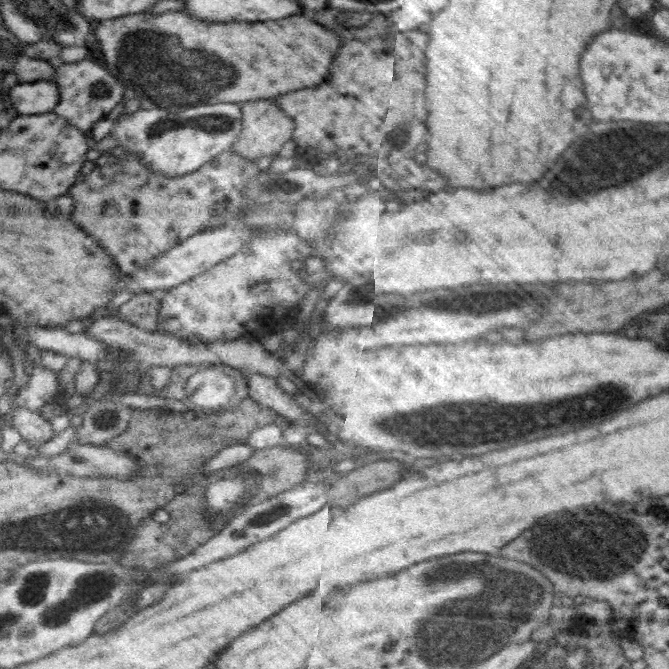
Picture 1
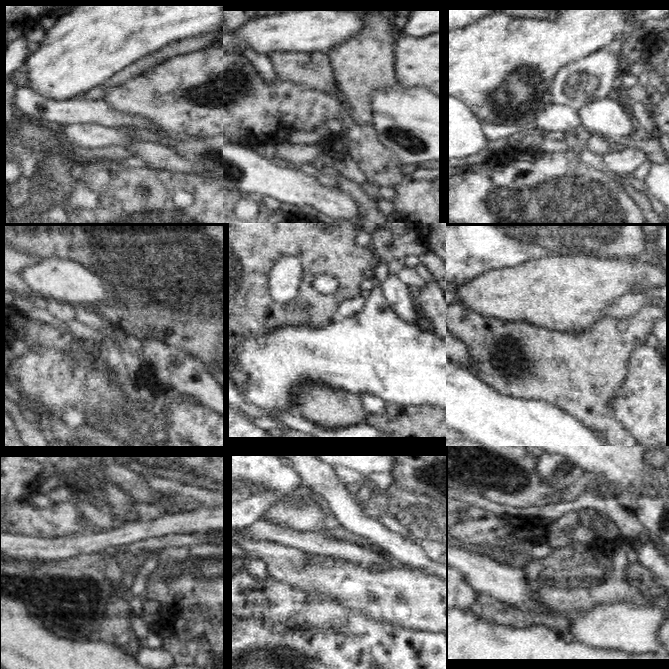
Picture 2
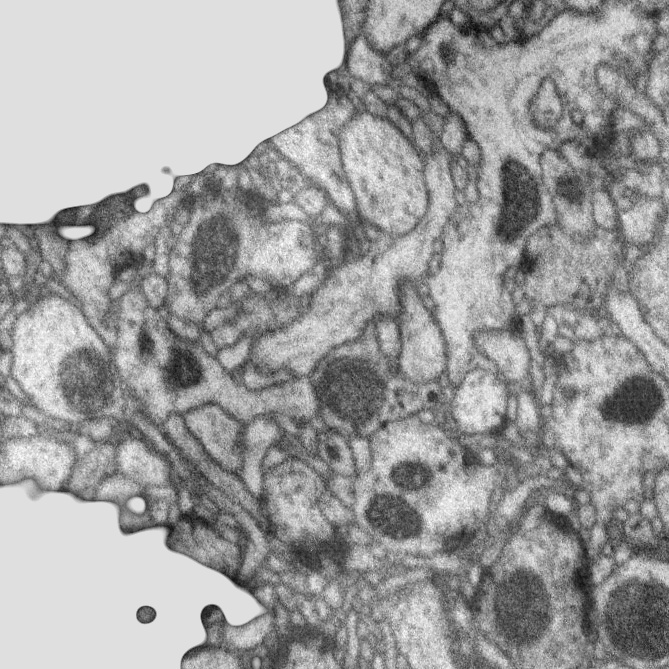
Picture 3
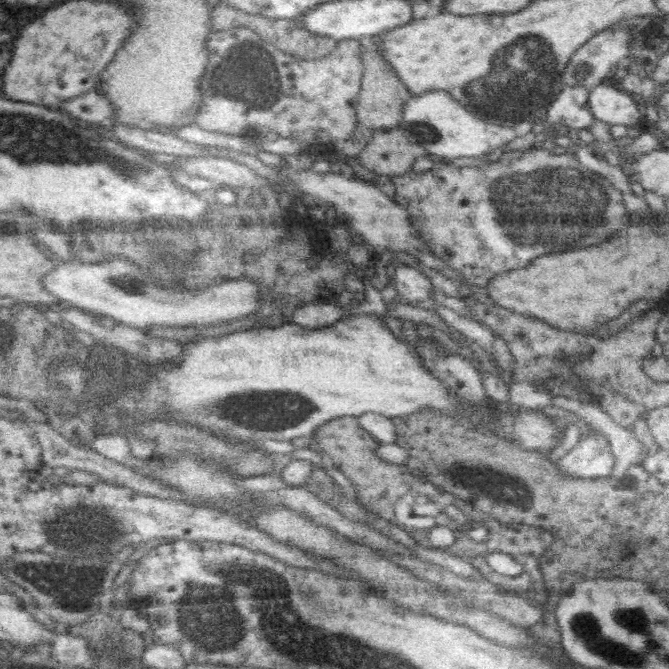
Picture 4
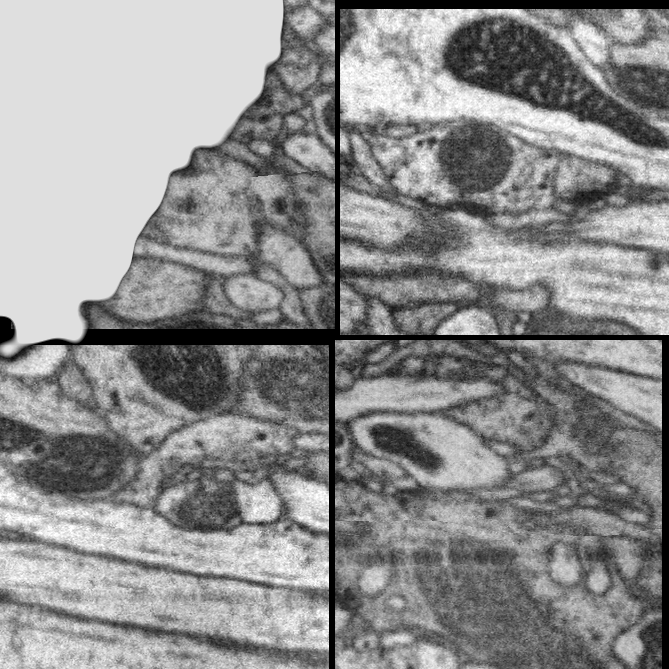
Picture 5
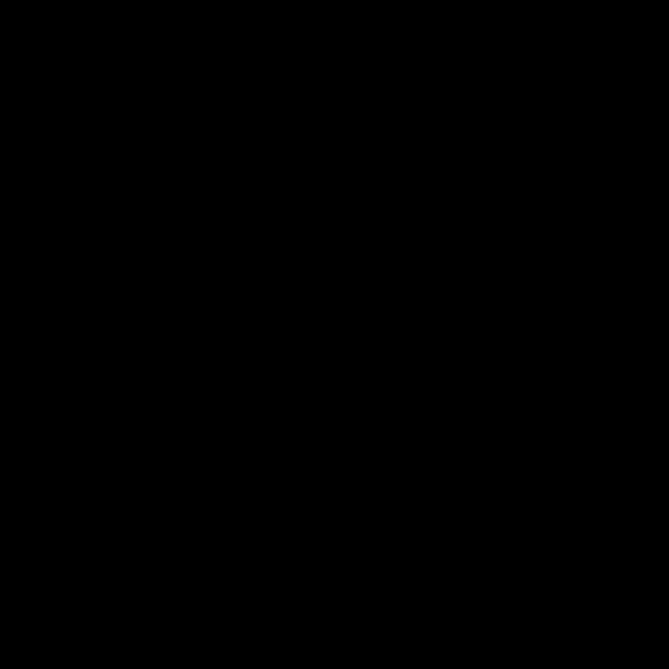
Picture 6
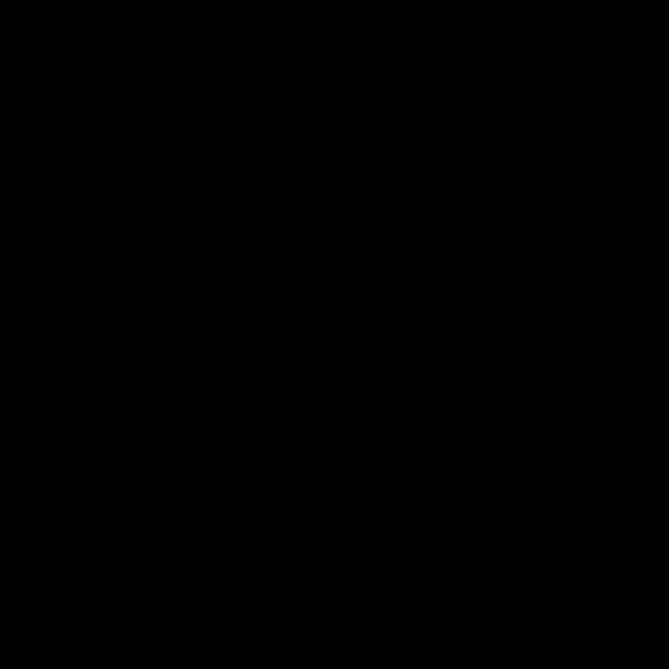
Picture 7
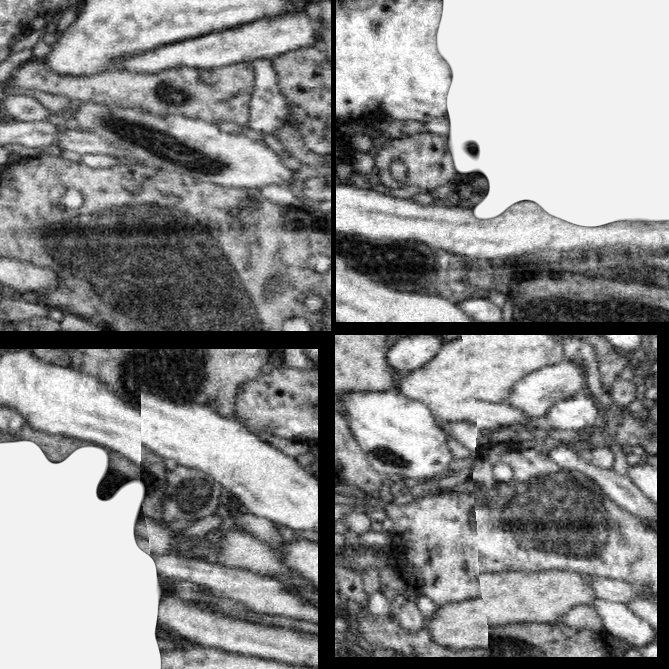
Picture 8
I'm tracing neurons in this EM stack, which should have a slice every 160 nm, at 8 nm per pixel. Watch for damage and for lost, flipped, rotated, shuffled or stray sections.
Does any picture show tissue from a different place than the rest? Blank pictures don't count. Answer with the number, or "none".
3

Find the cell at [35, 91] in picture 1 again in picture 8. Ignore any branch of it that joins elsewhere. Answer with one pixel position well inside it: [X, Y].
[580, 412]

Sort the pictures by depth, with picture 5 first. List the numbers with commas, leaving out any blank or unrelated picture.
5, 8, 2, 4, 1

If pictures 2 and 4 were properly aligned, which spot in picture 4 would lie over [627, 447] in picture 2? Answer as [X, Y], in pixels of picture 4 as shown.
[626, 458]

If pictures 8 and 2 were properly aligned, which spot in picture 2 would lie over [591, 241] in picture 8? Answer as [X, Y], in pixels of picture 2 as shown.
[263, 586]

